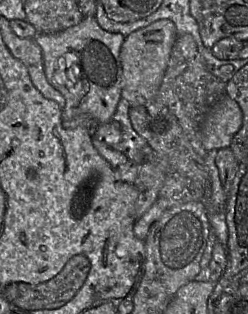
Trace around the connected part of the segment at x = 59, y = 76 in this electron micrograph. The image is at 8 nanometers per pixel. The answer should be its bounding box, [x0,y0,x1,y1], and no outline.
[34,17,125,123]

